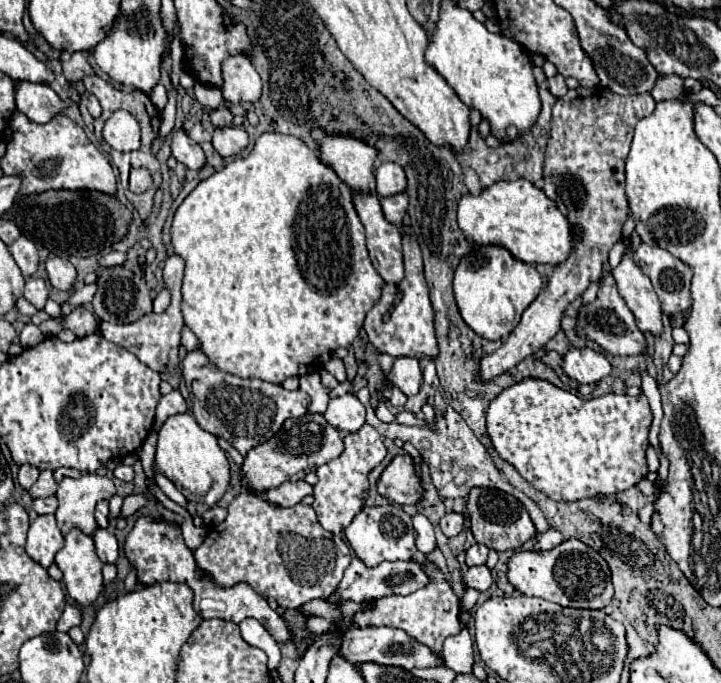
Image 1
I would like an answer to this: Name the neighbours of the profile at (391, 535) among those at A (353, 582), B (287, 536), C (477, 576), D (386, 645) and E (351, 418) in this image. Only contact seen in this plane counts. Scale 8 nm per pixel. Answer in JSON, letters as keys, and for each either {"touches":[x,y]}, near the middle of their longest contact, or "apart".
{"A":{"touches":[381,561]},"B":{"touches":[348,545]},"C":"apart","D":"apart","E":"apart"}

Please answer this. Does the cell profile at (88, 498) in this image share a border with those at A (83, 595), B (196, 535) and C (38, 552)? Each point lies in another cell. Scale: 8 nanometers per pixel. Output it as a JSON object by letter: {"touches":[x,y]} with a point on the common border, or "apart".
{"A":{"touches":[80,529]},"B":"apart","C":{"touches":[57,526]}}

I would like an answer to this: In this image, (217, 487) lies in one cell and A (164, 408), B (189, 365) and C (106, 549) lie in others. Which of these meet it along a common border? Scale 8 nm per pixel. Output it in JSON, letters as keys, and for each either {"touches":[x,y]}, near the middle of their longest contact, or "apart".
{"A":{"touches":[170,416]},"B":{"touches":[195,419]},"C":"apart"}

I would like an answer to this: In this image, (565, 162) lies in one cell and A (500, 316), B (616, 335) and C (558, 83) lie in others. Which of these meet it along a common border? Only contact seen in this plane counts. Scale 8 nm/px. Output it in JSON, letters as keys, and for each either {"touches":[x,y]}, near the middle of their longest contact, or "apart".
{"A":{"touches":[524,310]},"B":{"touches":[602,270]},"C":{"touches":[564,94]}}

